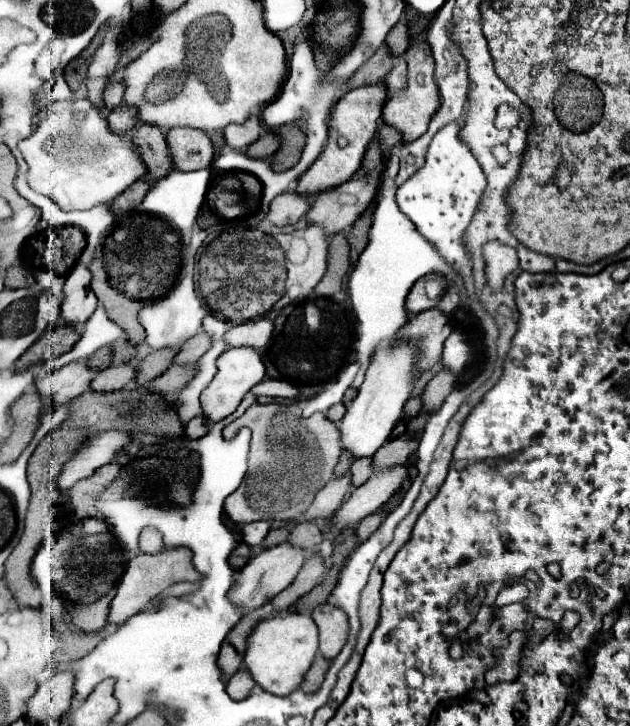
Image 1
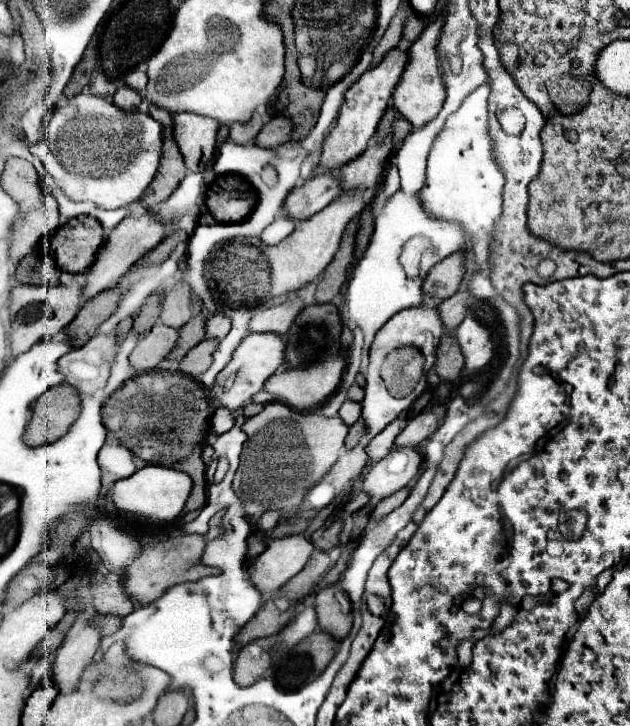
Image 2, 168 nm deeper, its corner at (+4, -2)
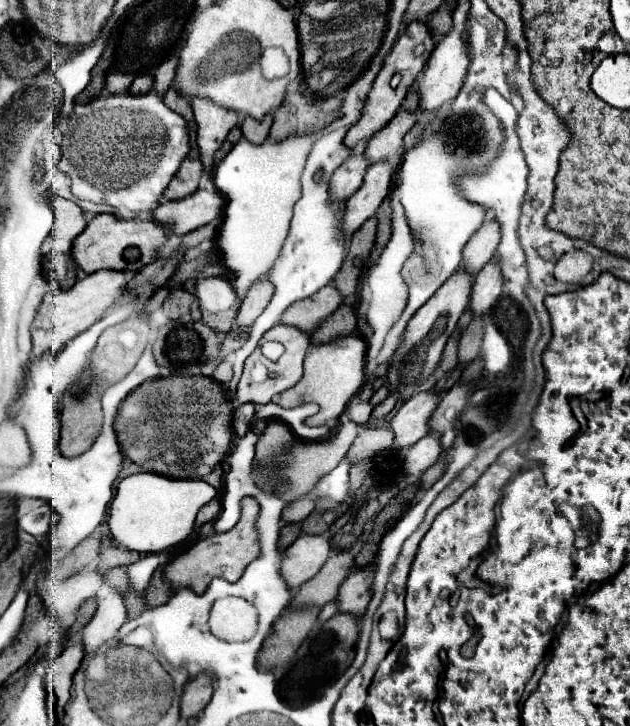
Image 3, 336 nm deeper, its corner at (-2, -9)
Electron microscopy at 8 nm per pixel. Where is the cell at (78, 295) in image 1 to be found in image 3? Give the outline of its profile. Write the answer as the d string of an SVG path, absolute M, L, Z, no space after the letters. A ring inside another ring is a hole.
M197 190L181 200L167 200L155 212L153 220L163 220L175 228L175 236L183 236L199 226L213 222L225 206L225 198L217 190Z

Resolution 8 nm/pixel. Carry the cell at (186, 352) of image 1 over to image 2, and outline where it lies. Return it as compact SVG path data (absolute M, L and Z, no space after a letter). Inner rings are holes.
M213 315L205 327L205 339L223 339L229 333L229 319L225 315Z

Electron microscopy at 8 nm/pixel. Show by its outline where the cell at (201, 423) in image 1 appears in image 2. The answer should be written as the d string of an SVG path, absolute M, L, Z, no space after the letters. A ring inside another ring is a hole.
M217 407L209 419L209 431L221 435L231 427L233 427L233 411L227 411L225 407Z

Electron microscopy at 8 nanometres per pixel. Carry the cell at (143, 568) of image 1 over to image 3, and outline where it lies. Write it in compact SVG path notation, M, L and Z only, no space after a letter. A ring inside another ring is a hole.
M245 498L243 500L243 510L241 510L241 520L239 524L223 534L213 534L205 540L199 540L191 550L185 554L177 556L167 568L165 576L171 580L173 588L191 588L195 594L203 594L213 578L225 578L227 582L237 582L243 576L243 570L249 566L259 556L259 534L257 534L257 514L259 514L259 504L255 498ZM243 556L245 556L245 566L243 566Z

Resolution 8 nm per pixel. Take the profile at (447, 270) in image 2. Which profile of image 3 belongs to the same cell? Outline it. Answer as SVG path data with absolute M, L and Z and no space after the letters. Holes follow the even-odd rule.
M485 220L479 232L469 240L467 248L463 250L463 264L461 268L467 268L467 272L479 272L493 256L501 240L501 228L497 220Z

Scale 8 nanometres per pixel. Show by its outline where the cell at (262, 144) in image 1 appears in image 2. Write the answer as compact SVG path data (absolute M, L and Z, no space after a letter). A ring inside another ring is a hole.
M275 115L263 129L261 133L257 135L255 139L255 145L259 147L265 147L265 149L275 149L287 141L291 141L291 133L293 133L293 127L291 127L291 121L281 117L281 115Z

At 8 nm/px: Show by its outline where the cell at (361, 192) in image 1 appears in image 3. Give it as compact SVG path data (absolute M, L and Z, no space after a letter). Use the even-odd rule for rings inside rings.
M401 108L397 116L393 116L383 130L375 132L375 136L369 138L369 144L365 148L365 156L373 164L375 160L383 158L393 158L403 152L403 136L413 128L417 122L417 112L407 112Z

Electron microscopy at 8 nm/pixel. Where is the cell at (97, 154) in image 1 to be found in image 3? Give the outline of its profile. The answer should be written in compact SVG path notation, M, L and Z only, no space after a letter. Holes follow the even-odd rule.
M153 90L147 94L103 92L93 102L75 106L73 114L69 116L69 130L65 132L61 142L61 152L63 156L59 162L59 170L73 180L71 192L77 198L105 202L119 212L131 210L137 214L153 208L161 200L165 188L169 186L171 178L177 174L183 158L189 152L189 130L185 118L167 108L163 96Z

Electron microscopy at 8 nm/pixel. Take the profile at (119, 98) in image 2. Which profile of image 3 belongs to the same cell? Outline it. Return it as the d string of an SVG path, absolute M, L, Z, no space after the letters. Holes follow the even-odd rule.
M143 74L143 76L137 76L135 78L135 82L131 84L131 92L149 92L153 88L153 76L147 76L147 74Z

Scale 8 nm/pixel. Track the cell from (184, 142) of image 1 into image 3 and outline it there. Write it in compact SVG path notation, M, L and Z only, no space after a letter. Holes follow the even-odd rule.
M201 96L191 98L191 104L197 120L197 144L199 144L201 160L205 170L211 170L213 154L219 150L229 130L239 122L239 114Z

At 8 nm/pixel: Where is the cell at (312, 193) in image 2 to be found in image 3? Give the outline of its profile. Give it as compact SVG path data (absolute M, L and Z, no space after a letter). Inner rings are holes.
M365 154L349 156L341 164L341 168L335 172L335 176L331 180L331 192L335 192L335 196L339 196L339 200L347 200L363 184L363 176L365 176L367 168L369 168L369 160L365 158Z

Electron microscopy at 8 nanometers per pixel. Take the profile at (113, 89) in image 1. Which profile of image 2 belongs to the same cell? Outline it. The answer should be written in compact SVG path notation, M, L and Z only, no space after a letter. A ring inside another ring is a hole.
M131 71L129 75L125 75L125 79L123 79L123 83L127 85L127 87L131 87L131 89L135 89L135 91L143 91L145 89L145 83L147 83L147 75L145 75L145 71Z

